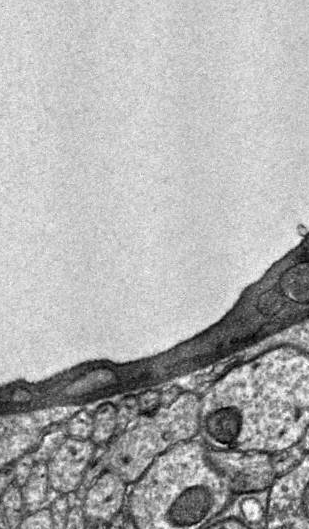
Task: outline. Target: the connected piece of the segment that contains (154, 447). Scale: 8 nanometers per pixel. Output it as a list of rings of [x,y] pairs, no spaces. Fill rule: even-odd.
[[[182,392],[179,397],[168,406],[159,406],[149,415],[140,414],[134,421],[133,427],[128,428],[110,440],[108,445],[108,464],[106,471],[116,474],[128,485],[133,485],[145,473],[153,460],[168,448],[179,442],[199,437],[199,416],[201,397]]]

